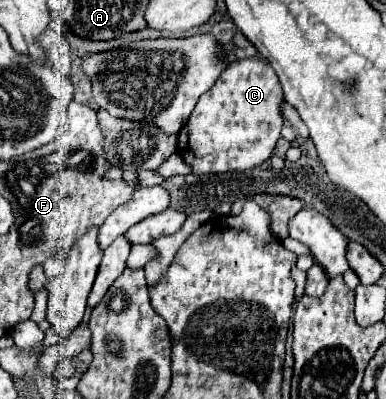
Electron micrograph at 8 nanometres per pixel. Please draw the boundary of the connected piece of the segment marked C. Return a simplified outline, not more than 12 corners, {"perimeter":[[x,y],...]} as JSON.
{"perimeter":[[262,55],[232,61],[178,135],[194,173],[262,165],[282,89]]}

